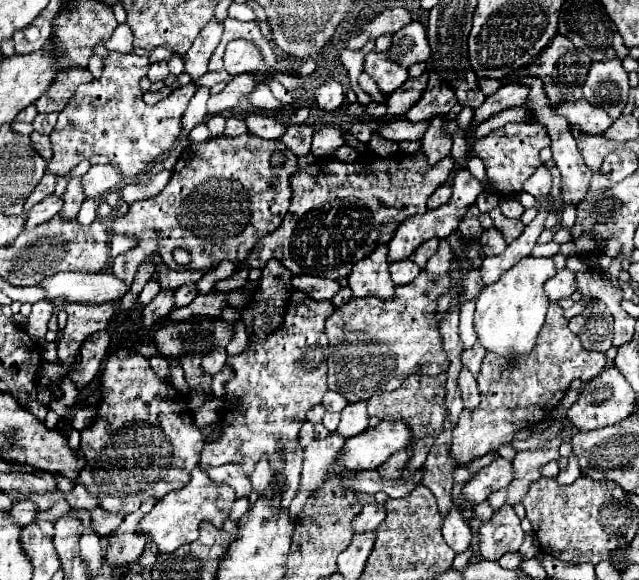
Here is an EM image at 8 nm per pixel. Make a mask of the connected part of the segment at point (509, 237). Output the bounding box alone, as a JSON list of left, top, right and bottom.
[489,207,525,243]

